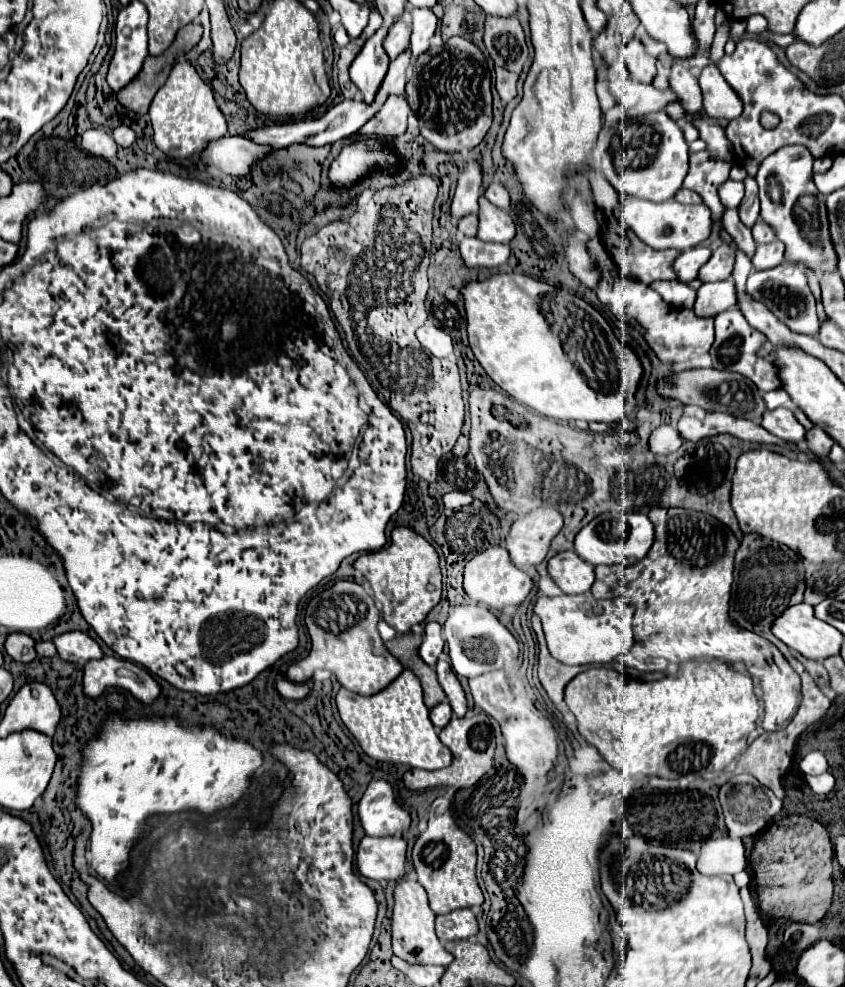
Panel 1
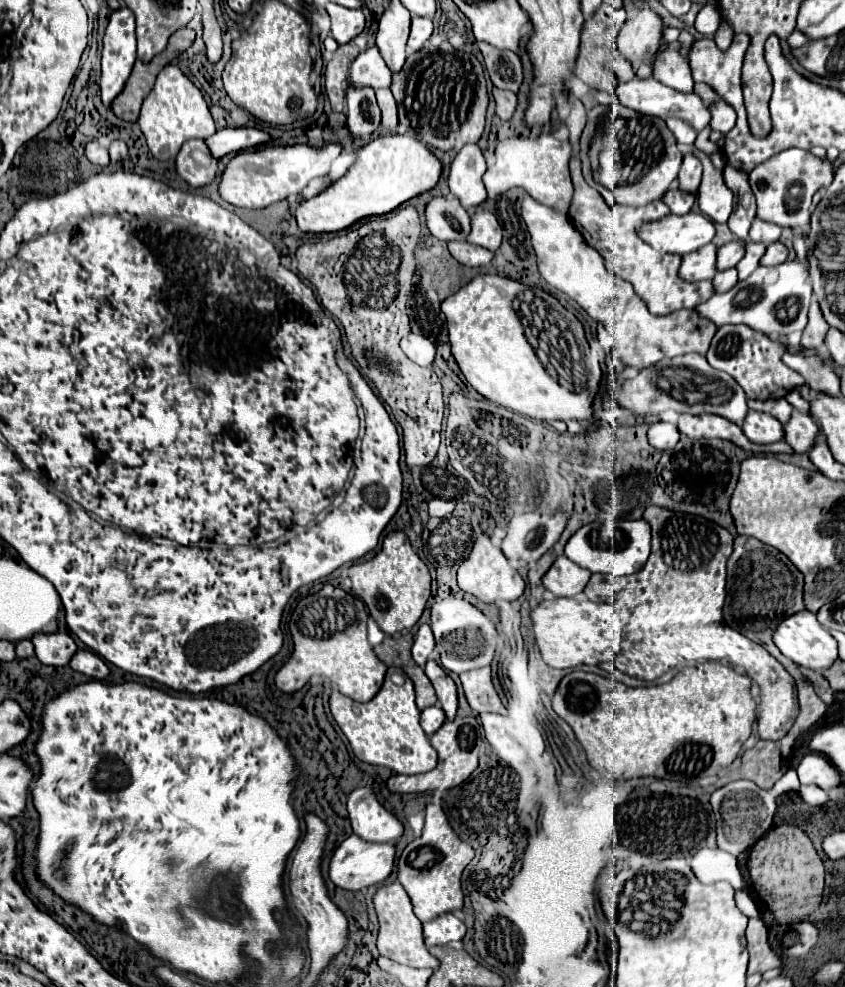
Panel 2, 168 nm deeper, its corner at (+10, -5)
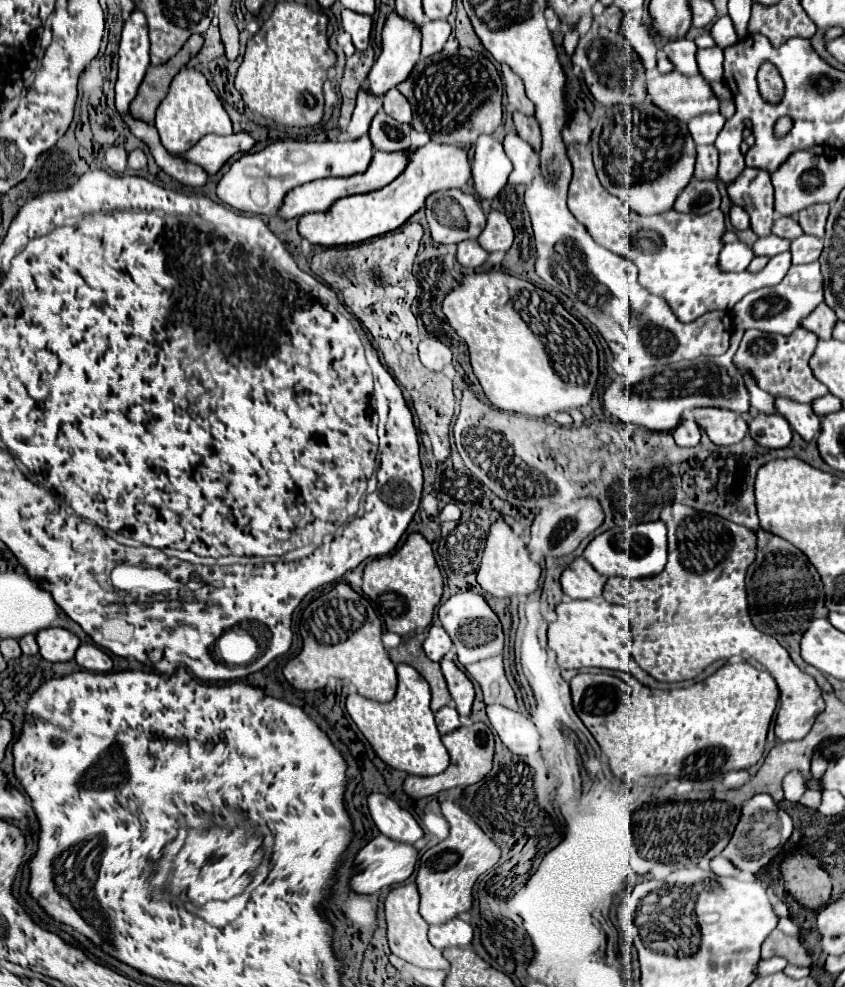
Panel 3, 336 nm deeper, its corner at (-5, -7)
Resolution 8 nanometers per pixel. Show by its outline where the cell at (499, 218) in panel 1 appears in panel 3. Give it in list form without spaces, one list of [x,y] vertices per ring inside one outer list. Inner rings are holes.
[[[490,212],[488,214],[488,224],[484,232],[478,238],[480,246],[488,252],[508,252],[512,242],[514,242],[514,230],[508,218],[502,212]]]

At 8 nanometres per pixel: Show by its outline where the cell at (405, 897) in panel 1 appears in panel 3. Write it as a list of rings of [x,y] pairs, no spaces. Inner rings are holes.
[[[404,884],[398,886],[394,890],[390,890],[390,894],[386,896],[386,922],[388,922],[388,942],[390,942],[390,950],[392,954],[396,954],[398,958],[420,966],[420,968],[430,968],[430,970],[450,970],[450,962],[442,956],[442,952],[438,948],[434,948],[428,940],[428,924],[424,922],[424,918],[418,914],[418,890],[416,884]]]

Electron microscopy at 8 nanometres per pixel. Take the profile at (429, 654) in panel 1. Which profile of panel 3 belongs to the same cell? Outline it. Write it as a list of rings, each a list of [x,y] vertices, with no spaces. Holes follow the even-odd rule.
[[[434,622],[428,630],[428,638],[424,640],[426,656],[434,662],[440,662],[450,652],[450,648],[452,648],[450,636],[446,634],[446,630],[438,622]]]

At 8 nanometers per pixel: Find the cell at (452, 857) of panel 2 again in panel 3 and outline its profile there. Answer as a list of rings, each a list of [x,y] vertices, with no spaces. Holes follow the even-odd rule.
[[[446,800],[446,802],[442,802],[442,814],[450,824],[450,834],[448,834],[446,840],[428,848],[420,856],[418,874],[416,874],[416,886],[418,886],[418,892],[420,892],[420,914],[428,922],[428,925],[434,924],[429,925],[428,932],[430,932],[430,926],[440,926],[440,924],[456,918],[460,912],[468,912],[472,908],[472,886],[474,886],[476,878],[482,872],[486,872],[488,868],[492,868],[500,858],[500,848],[480,830],[480,826],[460,806]]]

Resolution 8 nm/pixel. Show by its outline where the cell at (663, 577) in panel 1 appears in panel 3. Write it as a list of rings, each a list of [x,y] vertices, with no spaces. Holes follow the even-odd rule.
[[[670,504],[660,514],[660,520],[668,526],[668,564],[658,576],[628,580],[608,578],[604,586],[604,598],[614,604],[622,604],[636,613],[638,627],[630,627],[633,636],[632,656],[638,666],[660,682],[682,682],[698,676],[708,664],[720,658],[742,656],[748,662],[762,664],[778,684],[780,708],[776,714],[774,734],[778,740],[802,740],[816,716],[824,710],[824,700],[818,684],[812,676],[804,674],[792,664],[786,648],[782,648],[772,636],[762,634],[754,628],[748,616],[748,600],[744,588],[744,576],[756,556],[756,536],[752,530],[740,524],[728,522],[708,512],[696,512],[684,504]]]

